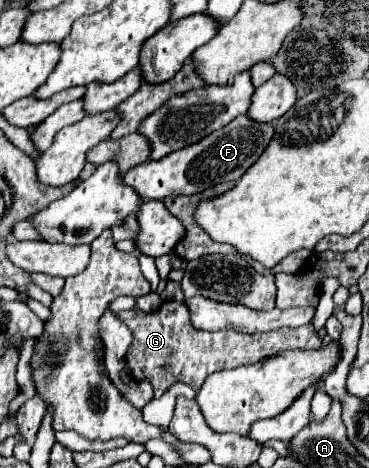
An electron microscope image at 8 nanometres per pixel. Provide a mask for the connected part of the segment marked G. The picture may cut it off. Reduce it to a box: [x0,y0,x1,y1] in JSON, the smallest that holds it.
[118,302,322,398]

